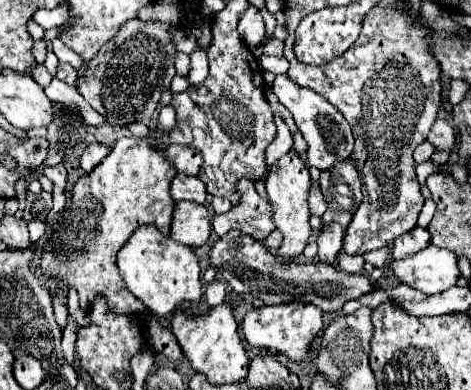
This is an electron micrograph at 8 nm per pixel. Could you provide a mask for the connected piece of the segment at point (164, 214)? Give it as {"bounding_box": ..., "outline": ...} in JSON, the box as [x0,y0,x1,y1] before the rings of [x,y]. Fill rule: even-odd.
{"bounding_box":[41,139,175,315],"outline":[[[117,139],[113,145],[109,157],[105,157],[93,173],[87,177],[81,177],[73,187],[73,197],[69,209],[65,207],[61,211],[61,217],[49,225],[49,249],[43,249],[41,255],[41,271],[45,277],[53,277],[63,281],[65,285],[73,287],[79,293],[79,301],[83,309],[91,309],[91,305],[97,299],[105,299],[111,313],[115,315],[137,315],[145,311],[145,305],[141,301],[135,301],[135,297],[127,291],[123,279],[119,277],[119,269],[115,263],[115,257],[119,249],[125,245],[125,241],[131,237],[131,233],[141,225],[155,225],[163,235],[169,235],[171,227],[171,211],[173,211],[173,199],[169,195],[169,183],[175,177],[173,165],[163,159],[161,153],[161,141],[151,139]]]}

